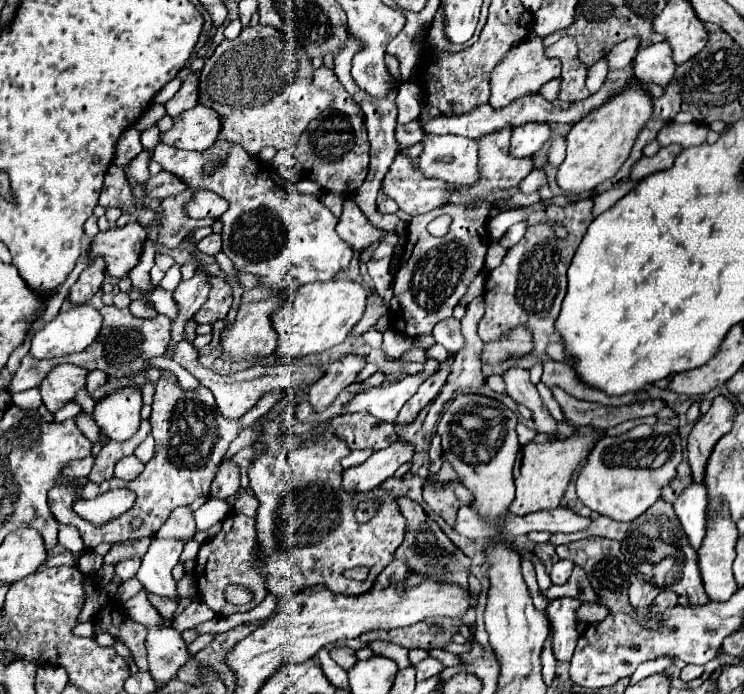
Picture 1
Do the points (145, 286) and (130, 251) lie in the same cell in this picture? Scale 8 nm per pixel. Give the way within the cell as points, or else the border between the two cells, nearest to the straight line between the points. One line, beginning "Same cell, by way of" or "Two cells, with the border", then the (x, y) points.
Two cells, with the border (128, 277), (132, 268), (138, 263), (142, 248), (147, 239)

